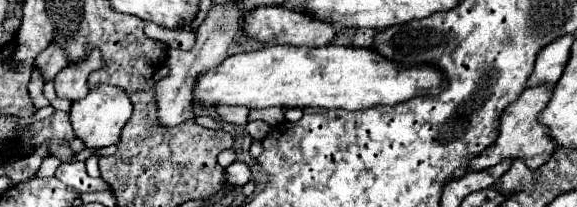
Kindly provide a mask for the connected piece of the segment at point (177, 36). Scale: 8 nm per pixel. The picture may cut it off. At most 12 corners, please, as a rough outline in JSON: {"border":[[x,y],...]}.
{"border":[[145,21],[147,37],[183,51],[191,49],[195,33],[167,29]]}

